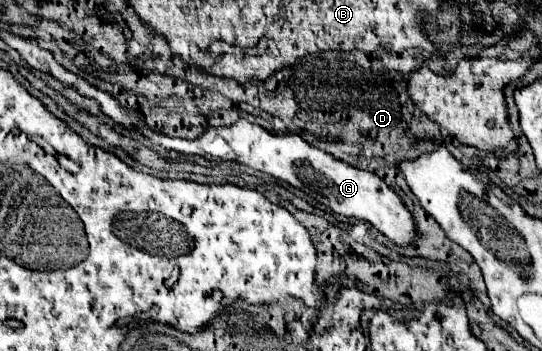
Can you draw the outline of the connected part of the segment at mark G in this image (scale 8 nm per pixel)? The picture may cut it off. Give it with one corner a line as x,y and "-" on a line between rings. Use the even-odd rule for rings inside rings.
29,62
29,66
37,66
37,70
49,70
57,80
61,82
73,82
73,86
89,96
95,98
101,104
101,110
105,116
113,118
117,124
125,124
125,126
139,126
141,132
153,140
153,144
161,144
167,150
177,150
177,152
185,152
185,154
201,154
209,160
237,160
239,164
251,166
255,170
267,172
271,176
275,176
277,180
283,180
299,190
303,190
305,194
309,194
311,198
315,198
317,202
329,206
333,212
341,214
341,216
353,216
353,218
363,218
369,224
373,224
379,232
383,232
389,240
393,240
397,246
407,246
413,238
415,238
415,226
413,226
413,218
409,214
409,210
403,206
401,198
375,174
355,168
319,148
315,148
313,144
305,142
299,134
271,134
265,128
261,128
259,124
251,124
247,120
237,120
231,126
207,126
205,132
199,138
187,140
187,138
171,138
165,136
161,132
151,130
131,108
123,108
113,94
99,90
95,86
91,86
87,80
83,80
79,74
69,72
67,68
63,68
59,62

